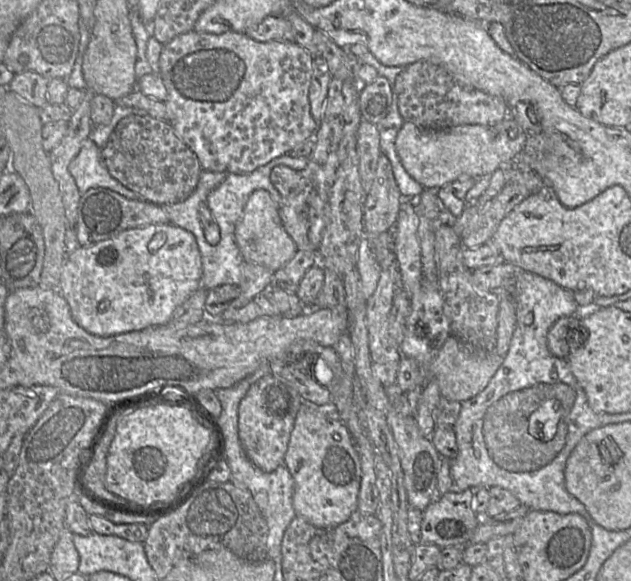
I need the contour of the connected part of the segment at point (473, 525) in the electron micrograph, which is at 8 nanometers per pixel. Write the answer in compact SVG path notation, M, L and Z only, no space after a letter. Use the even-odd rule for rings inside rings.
M471 489L450 491L431 502L423 511L420 544L434 544L441 549L470 544L479 525L471 509L472 497Z

